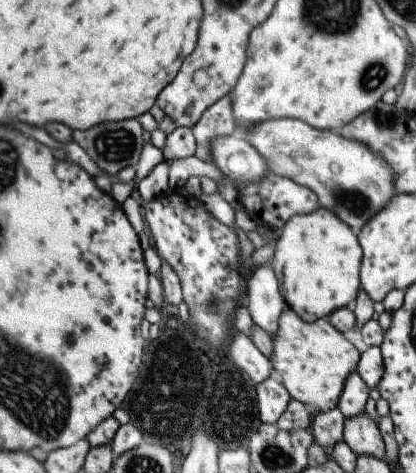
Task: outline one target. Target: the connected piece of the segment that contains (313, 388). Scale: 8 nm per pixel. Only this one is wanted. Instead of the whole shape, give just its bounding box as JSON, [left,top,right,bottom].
[269,306,360,411]

